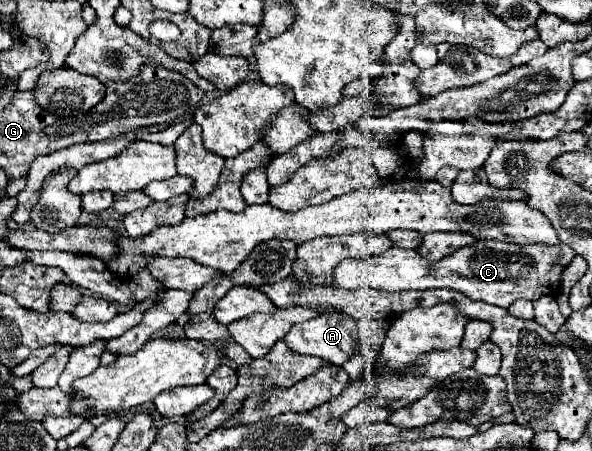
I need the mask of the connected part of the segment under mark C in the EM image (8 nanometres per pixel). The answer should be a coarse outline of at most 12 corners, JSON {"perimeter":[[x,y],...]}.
{"perimeter":[[479,240],[439,262],[389,248],[333,288],[451,288],[509,308],[559,292],[567,244]]}

